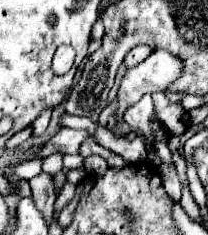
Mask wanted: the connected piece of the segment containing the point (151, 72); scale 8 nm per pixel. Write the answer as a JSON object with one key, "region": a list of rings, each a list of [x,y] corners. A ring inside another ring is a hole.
{"region":[[[153,51],[137,67],[127,69],[119,83],[117,120],[121,120],[122,113],[127,107],[137,103],[141,95],[165,91],[167,85],[171,85],[181,75],[181,69],[183,63],[177,57],[173,57],[169,51]]]}

